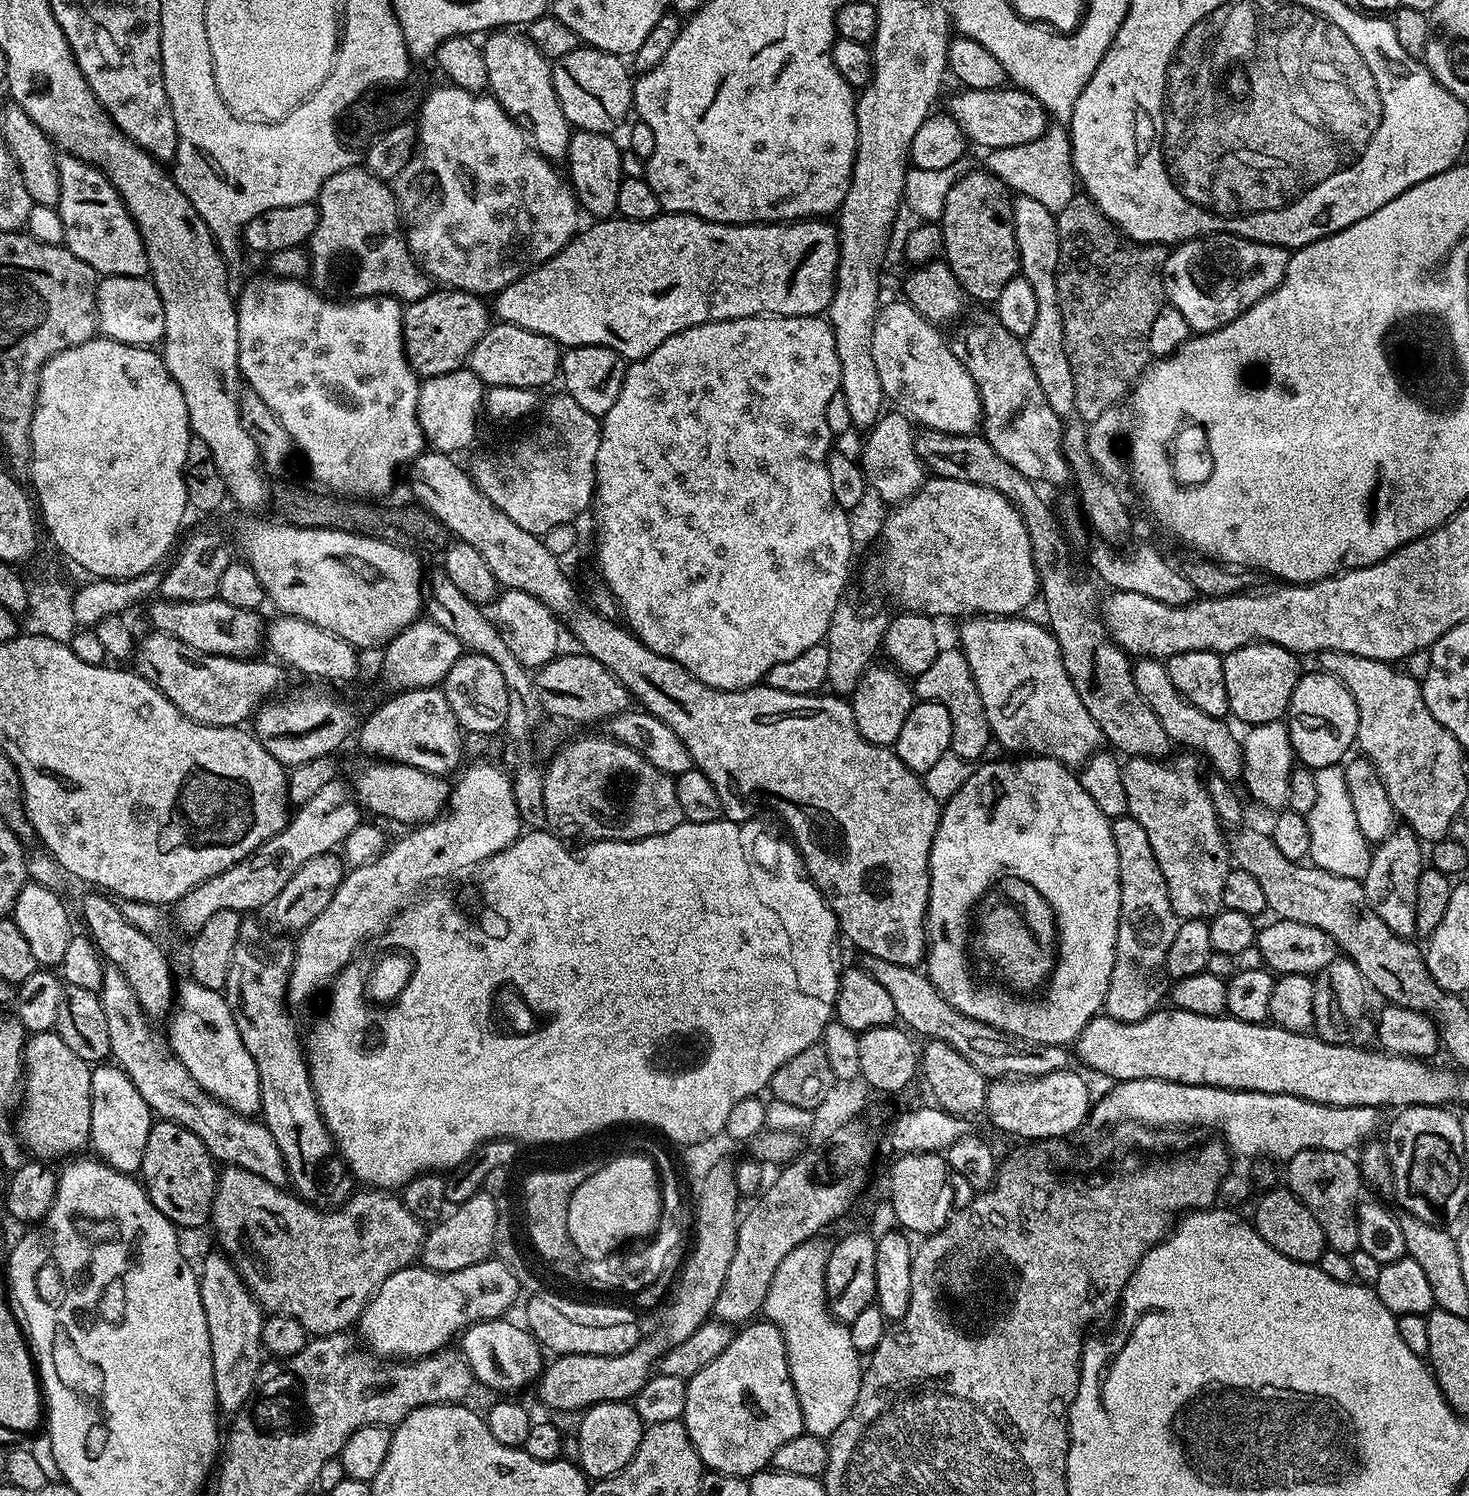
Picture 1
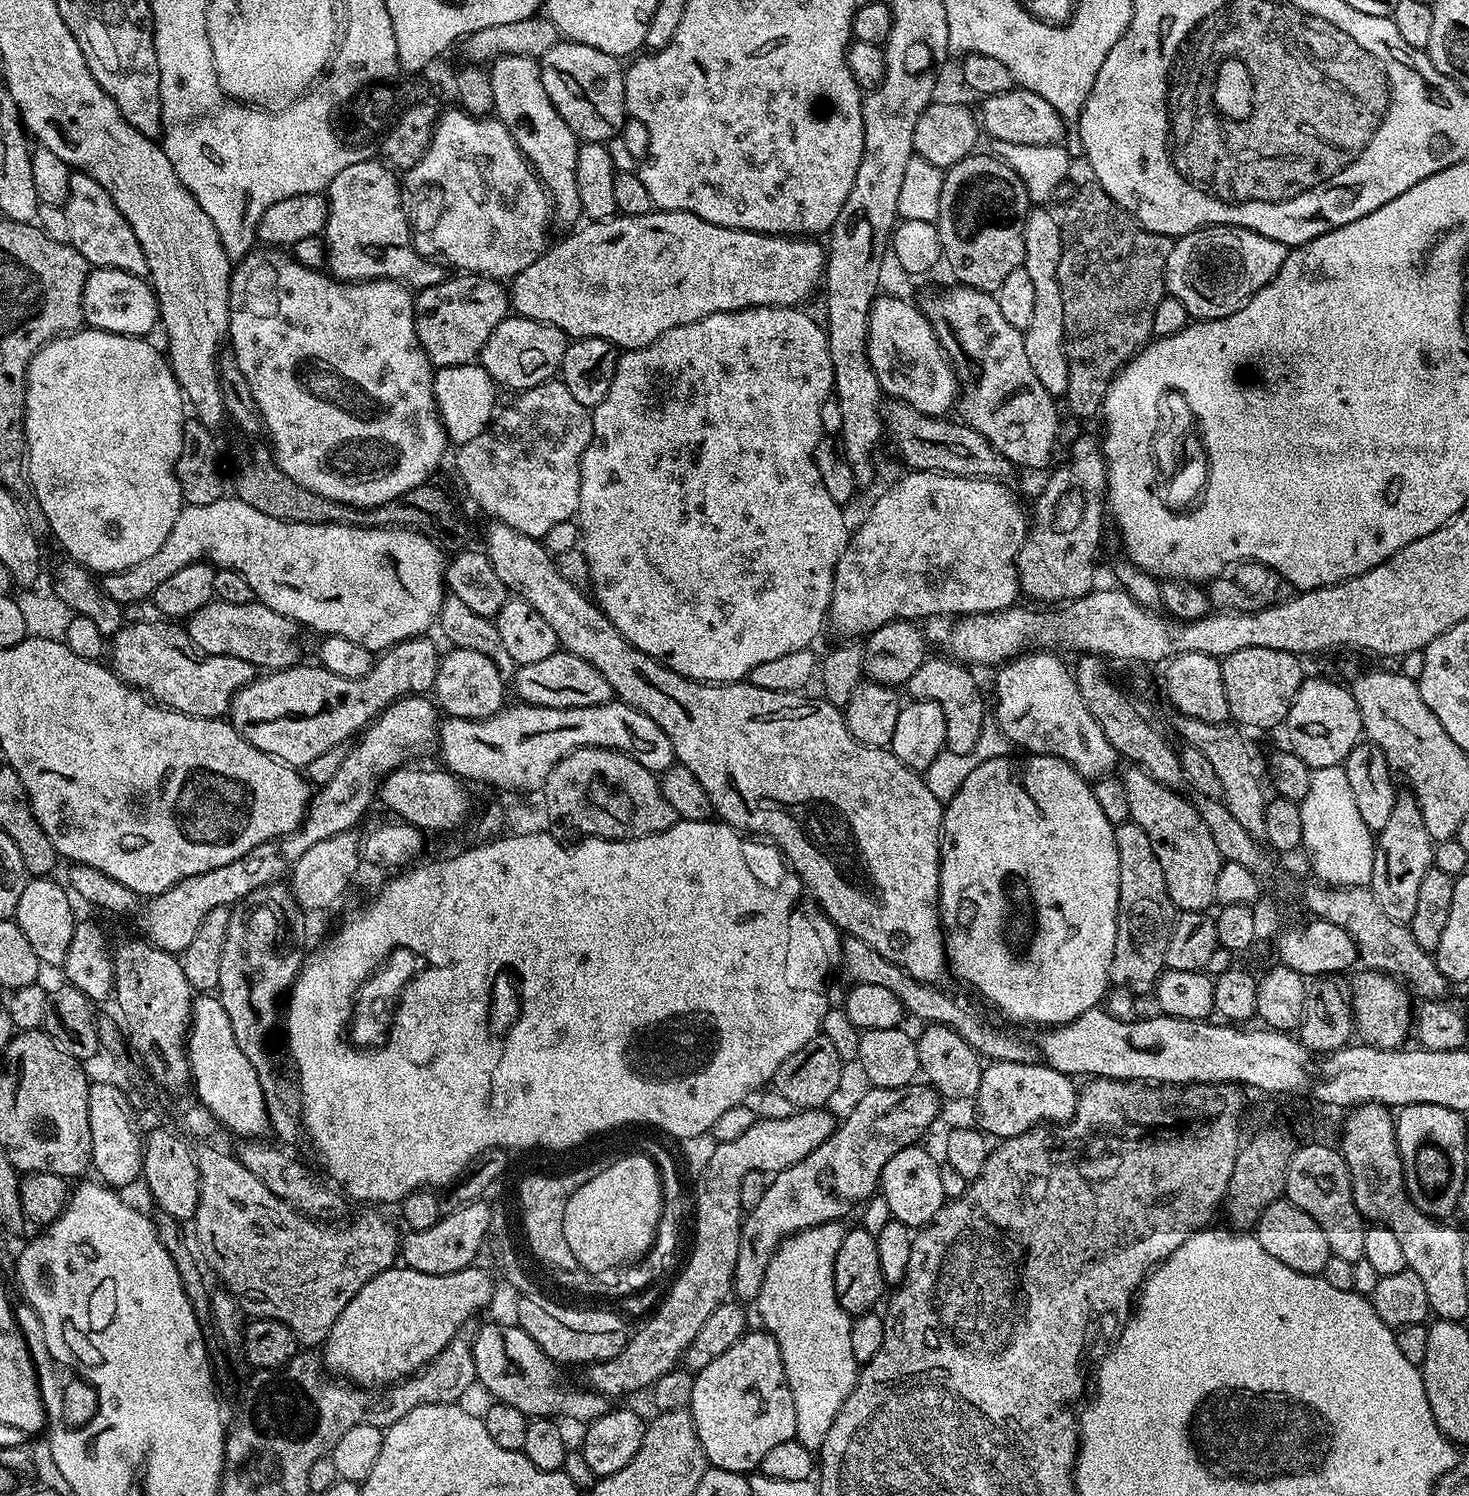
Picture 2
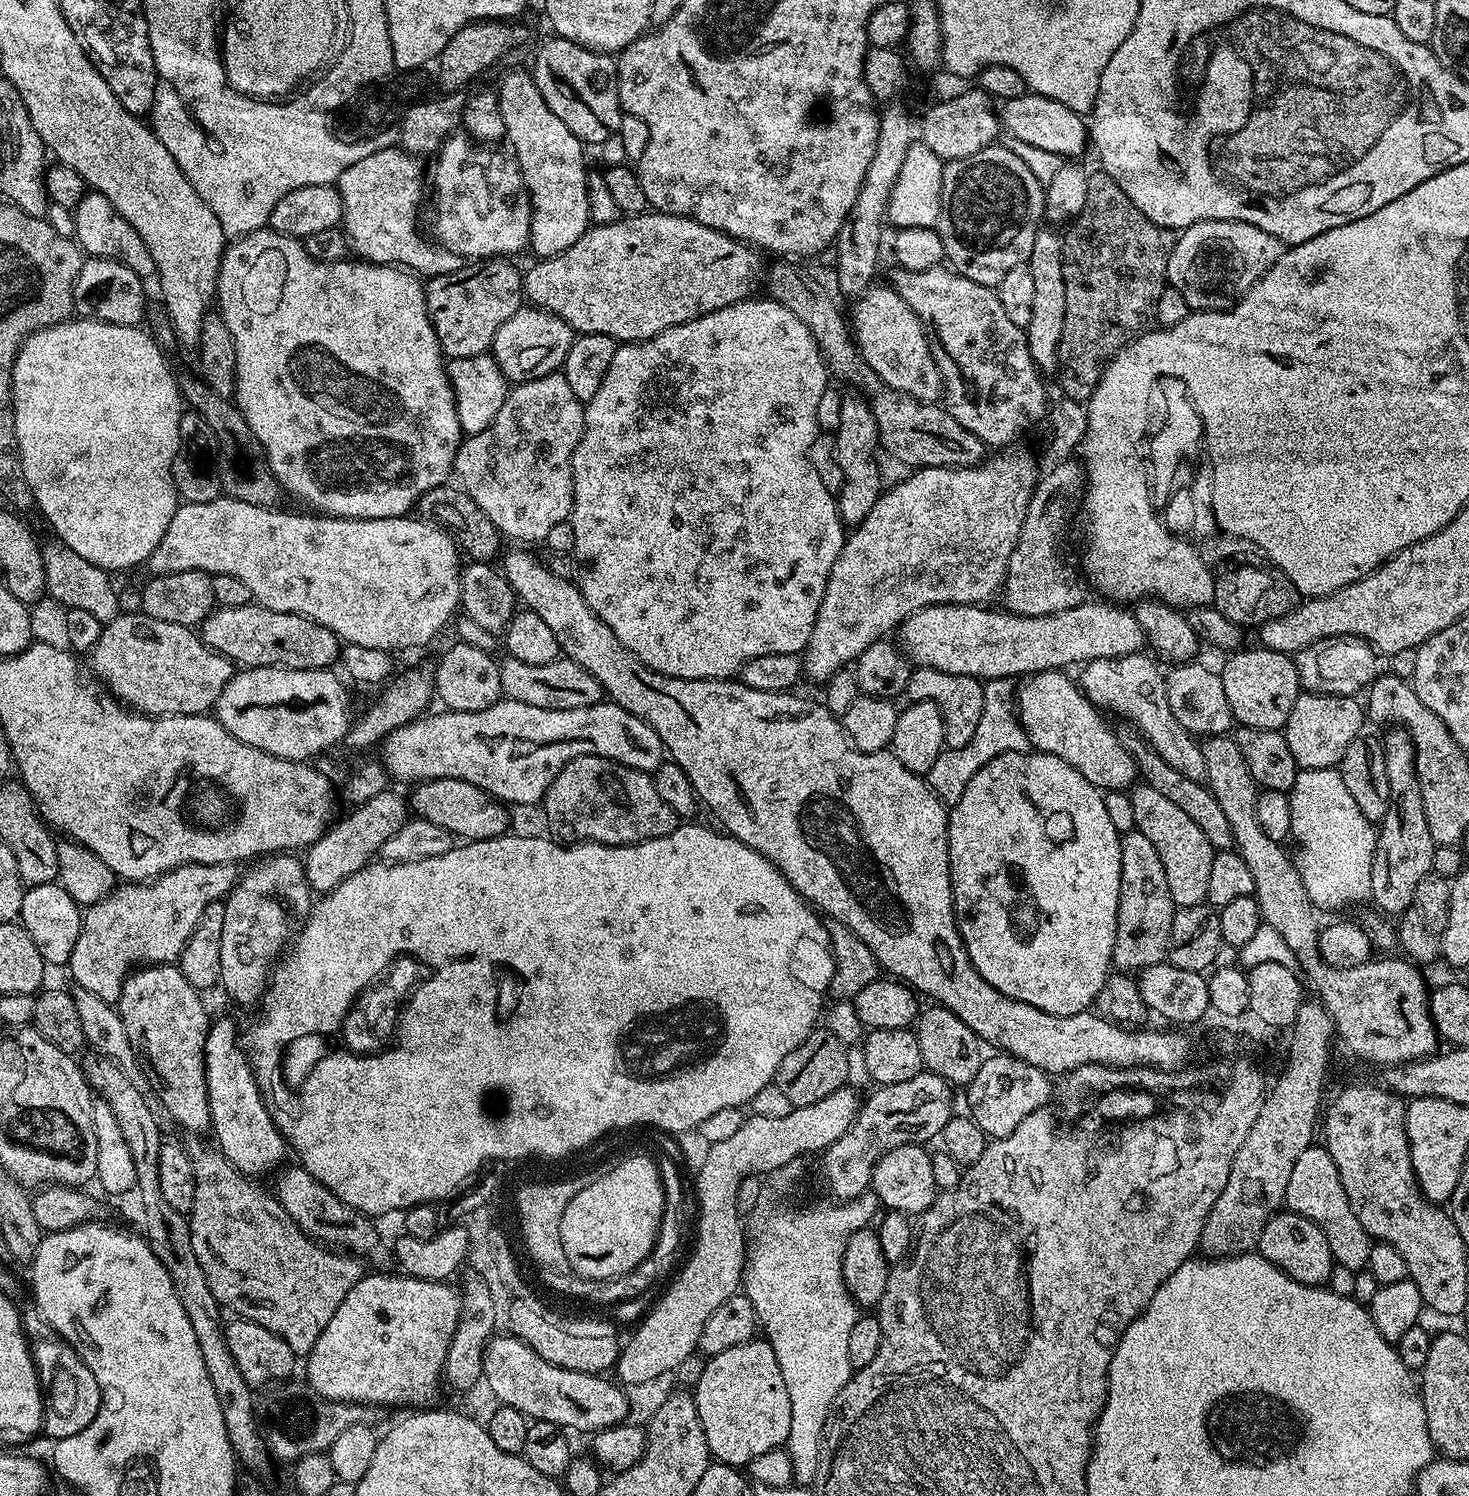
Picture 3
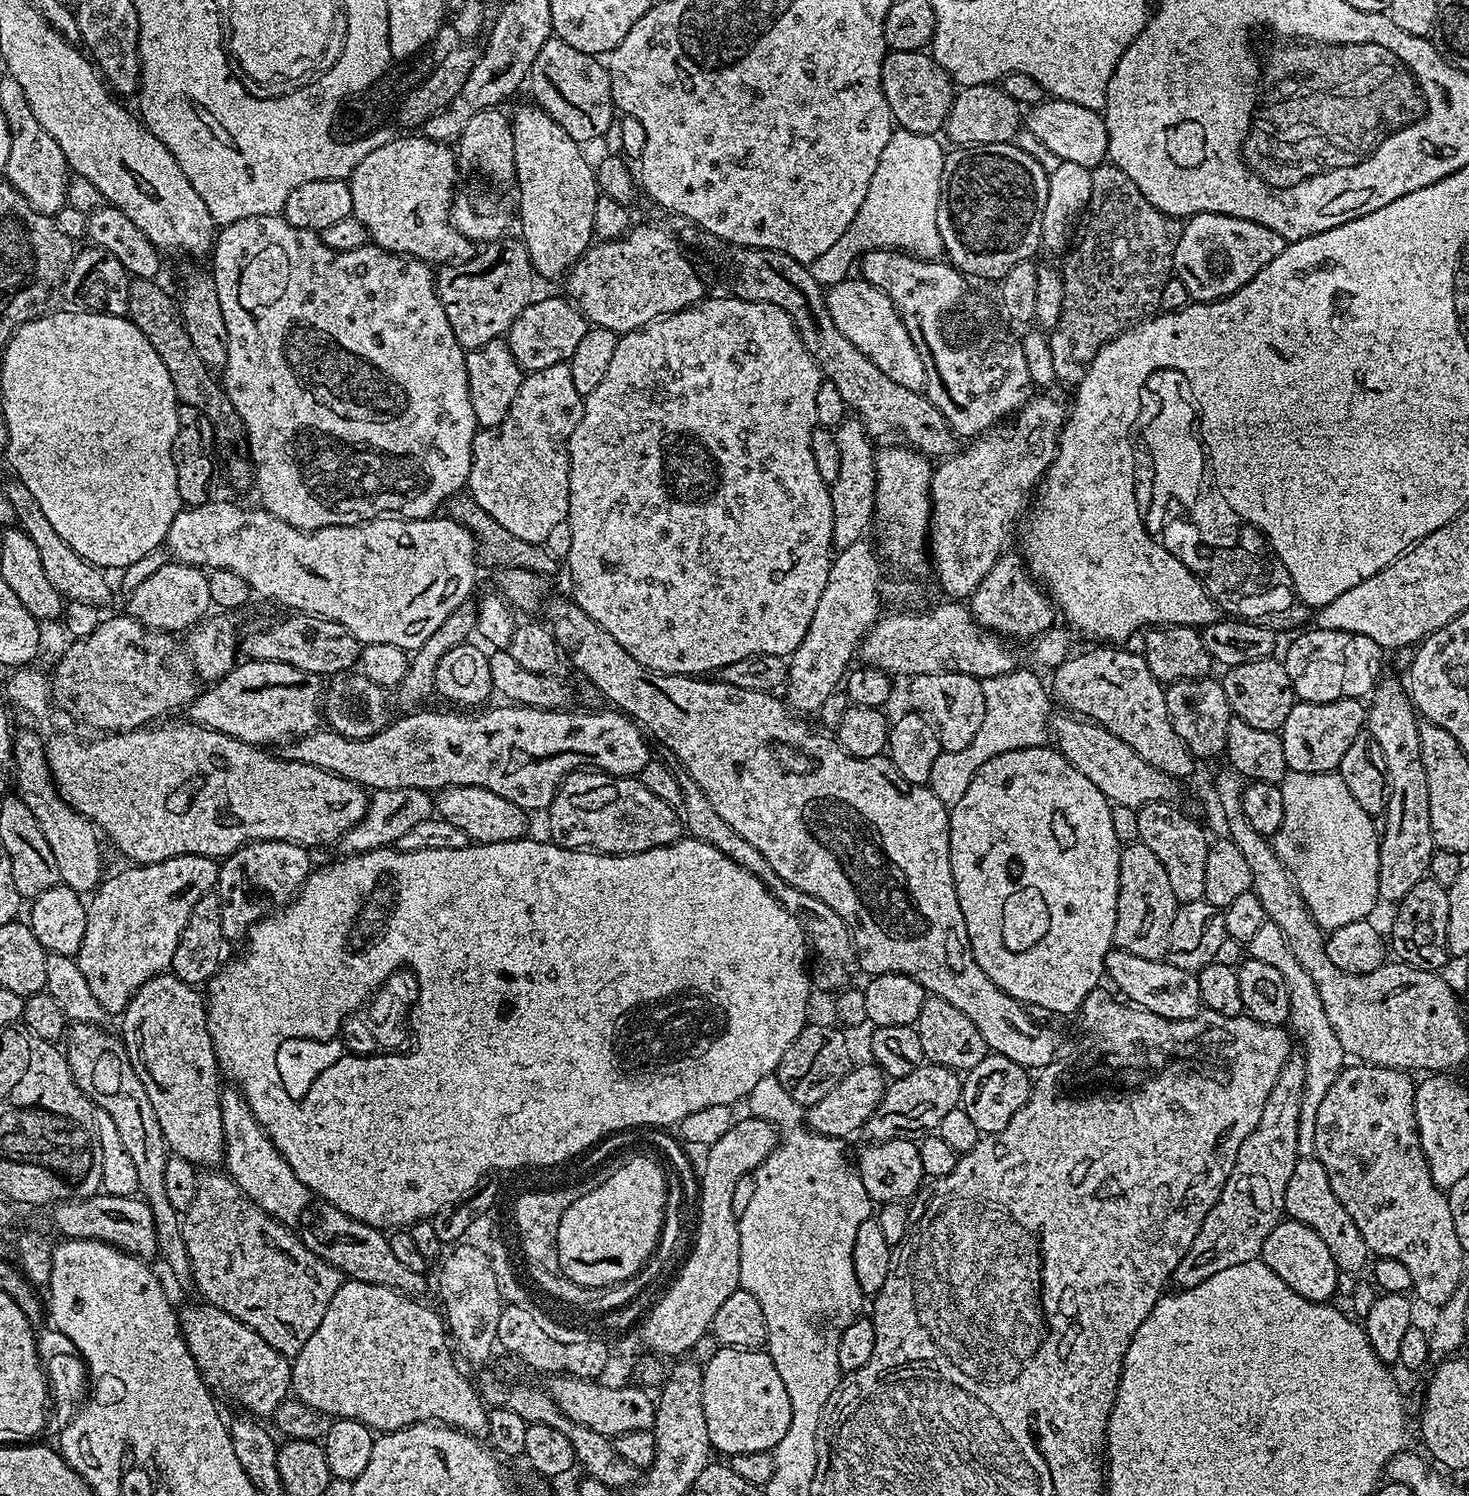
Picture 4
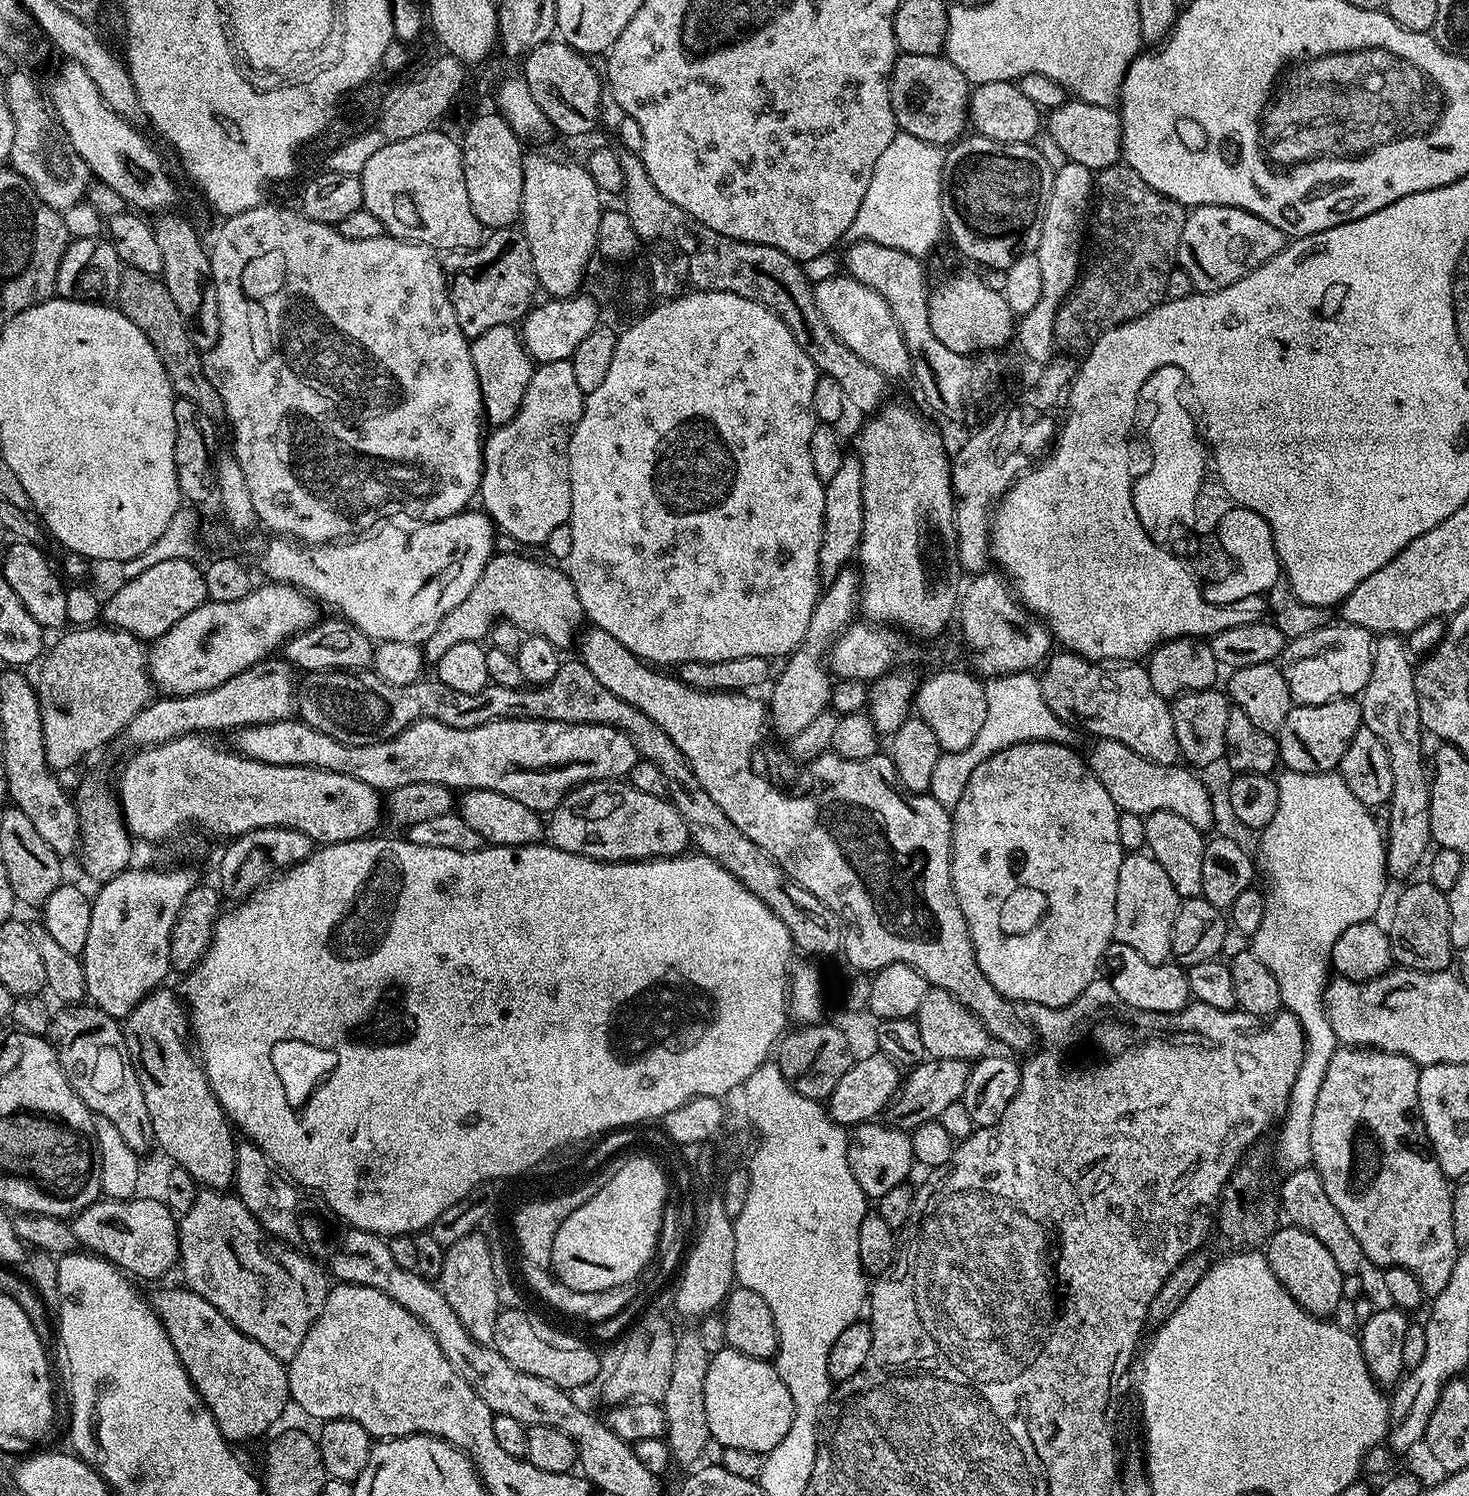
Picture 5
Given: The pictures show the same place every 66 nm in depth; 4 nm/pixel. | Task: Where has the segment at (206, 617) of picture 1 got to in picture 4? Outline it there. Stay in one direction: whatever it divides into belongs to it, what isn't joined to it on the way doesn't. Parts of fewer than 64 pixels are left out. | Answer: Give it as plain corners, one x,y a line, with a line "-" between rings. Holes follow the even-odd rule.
288,614
285,620
276,620
265,628
256,628
245,636
243,633
238,644
239,651
247,659
282,662
321,678
335,678
355,669
361,647
360,641
346,630
346,626
307,614

